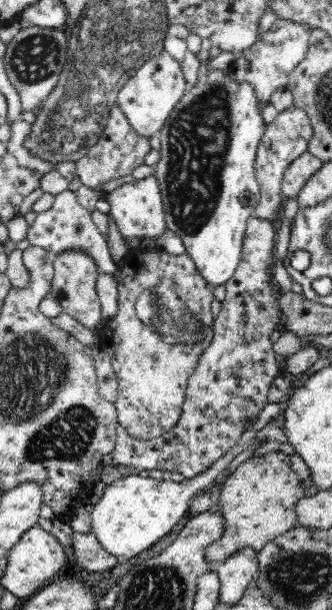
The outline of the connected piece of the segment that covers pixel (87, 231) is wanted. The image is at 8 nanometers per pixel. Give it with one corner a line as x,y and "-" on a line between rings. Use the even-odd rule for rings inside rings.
66,189
55,195
53,208
37,214
28,228
30,245
44,248
52,257
64,251
84,251
96,263
98,273
117,274
117,264
109,254
104,236
92,222
91,213
77,200
76,193

